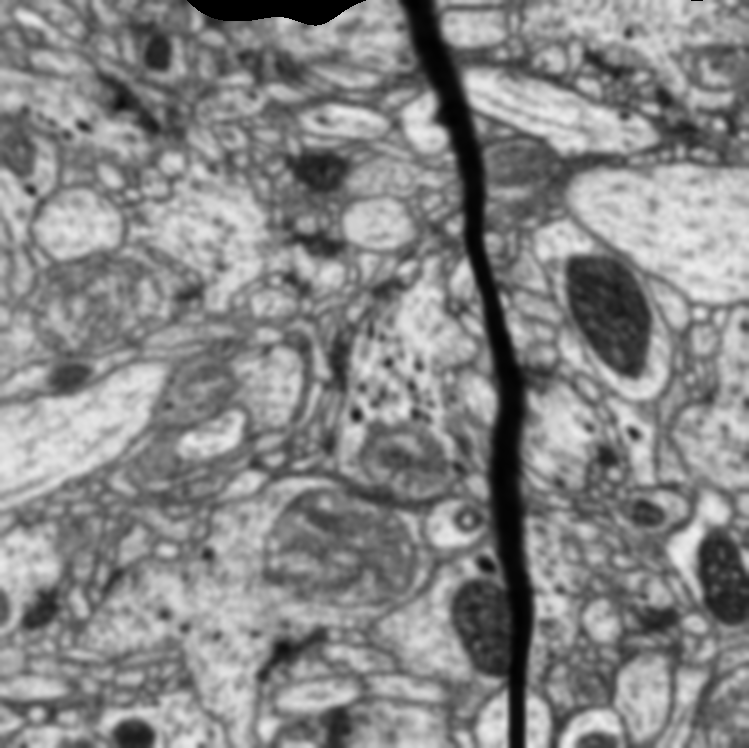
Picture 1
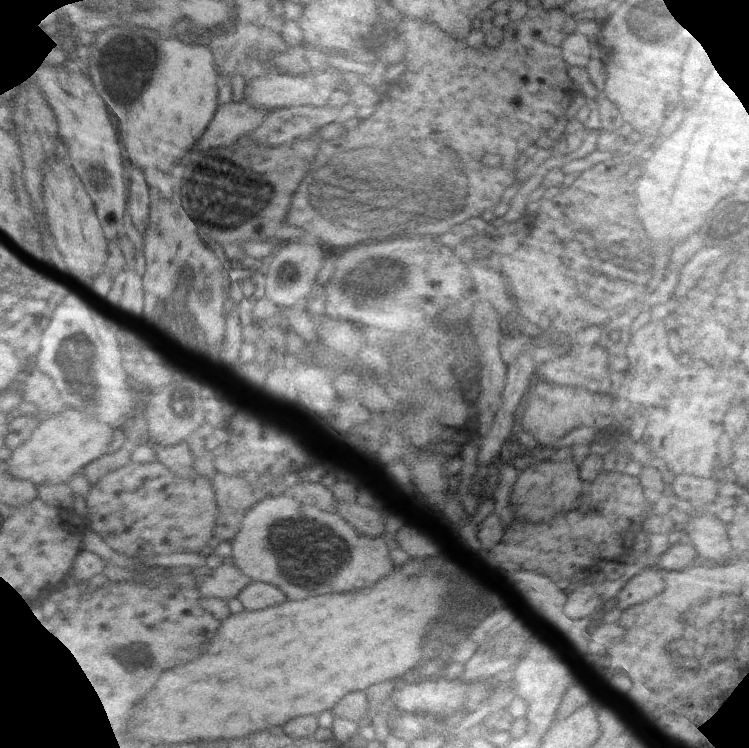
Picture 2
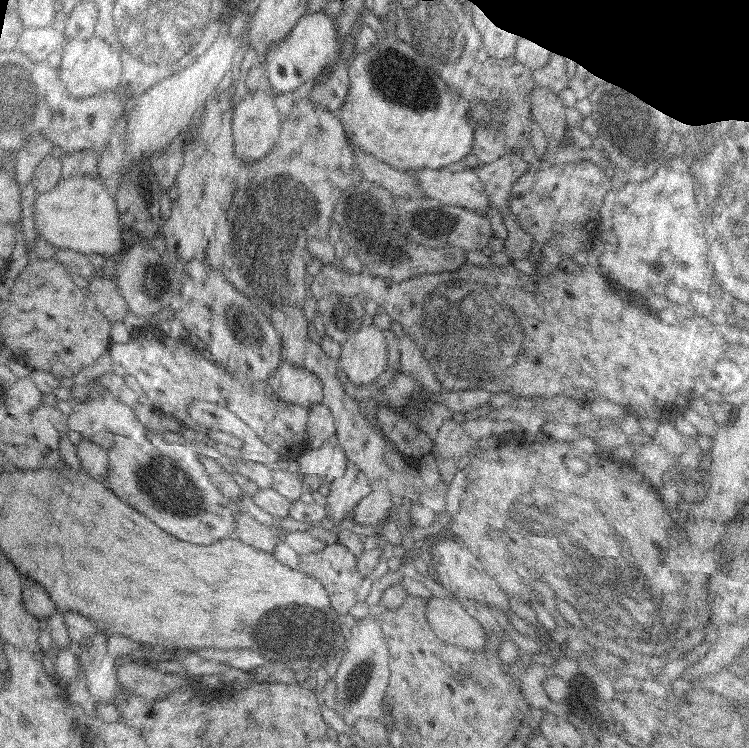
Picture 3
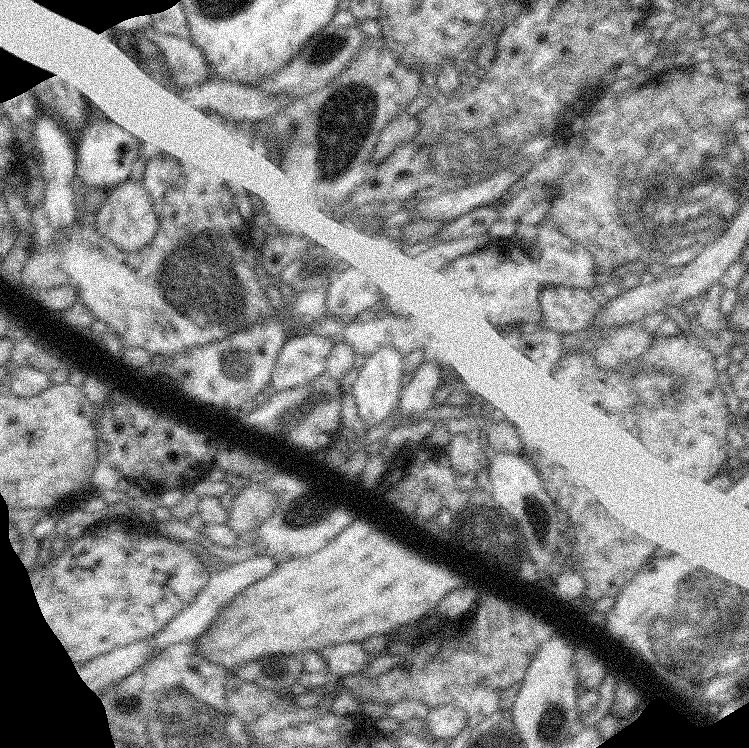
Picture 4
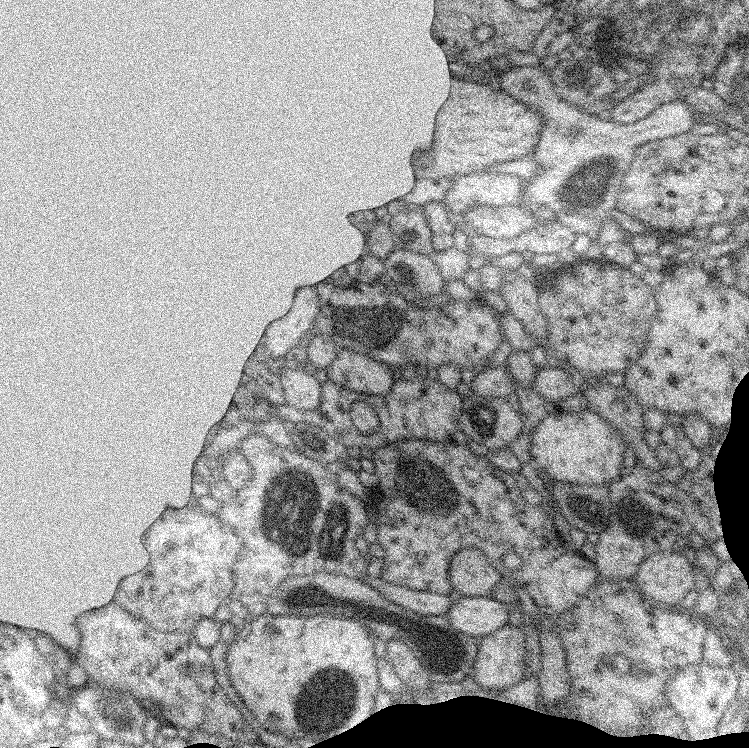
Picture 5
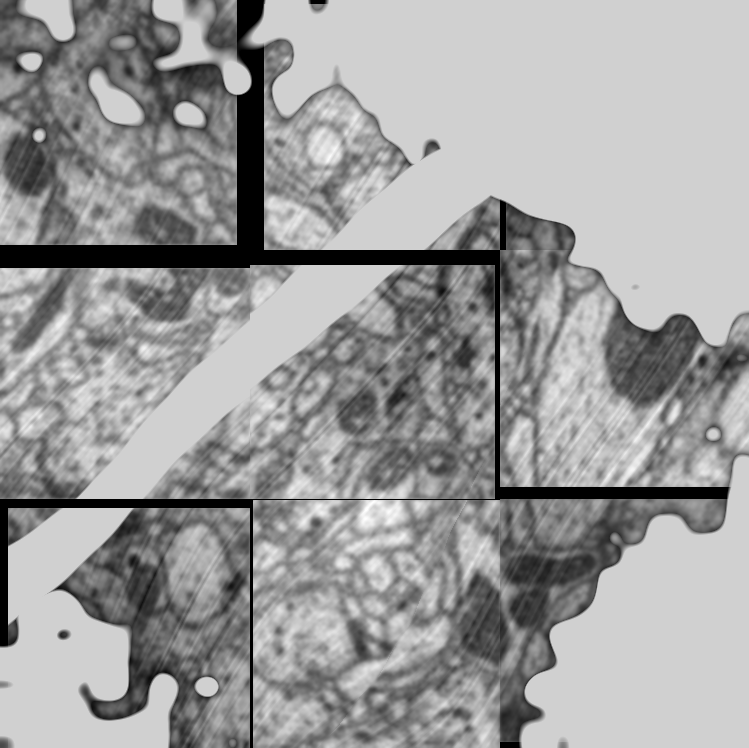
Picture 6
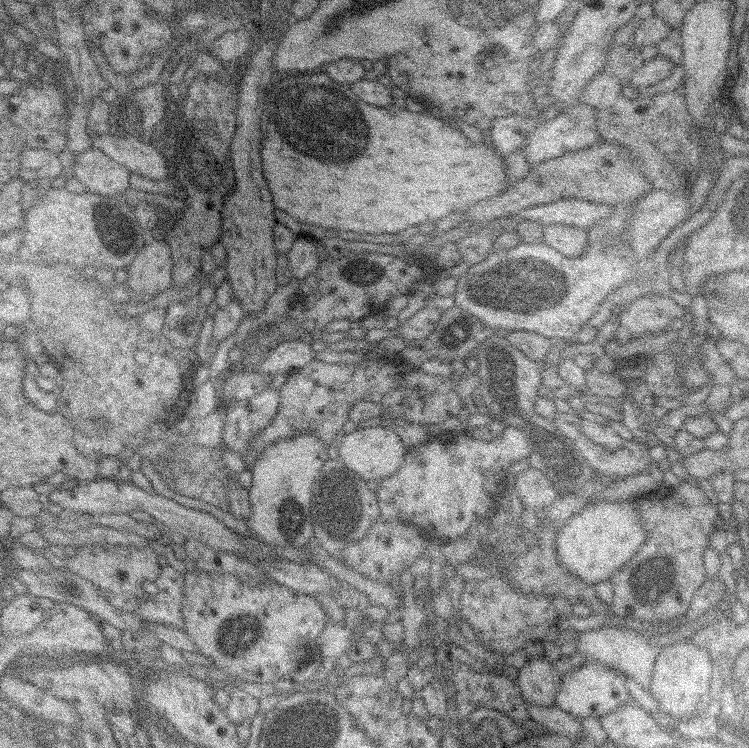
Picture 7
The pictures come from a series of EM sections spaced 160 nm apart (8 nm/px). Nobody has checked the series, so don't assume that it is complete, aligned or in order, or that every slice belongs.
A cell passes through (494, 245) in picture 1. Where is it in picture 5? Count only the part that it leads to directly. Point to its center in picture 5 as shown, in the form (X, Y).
(437, 212)

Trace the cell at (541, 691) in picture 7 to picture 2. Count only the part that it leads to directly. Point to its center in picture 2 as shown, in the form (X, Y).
(124, 300)

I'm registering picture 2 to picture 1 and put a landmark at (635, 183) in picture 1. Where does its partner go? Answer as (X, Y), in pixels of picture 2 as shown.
(341, 672)

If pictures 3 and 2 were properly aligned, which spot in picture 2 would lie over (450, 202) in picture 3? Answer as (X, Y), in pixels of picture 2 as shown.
(257, 114)

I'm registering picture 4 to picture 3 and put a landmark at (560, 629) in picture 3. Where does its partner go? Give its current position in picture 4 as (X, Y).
(660, 288)

